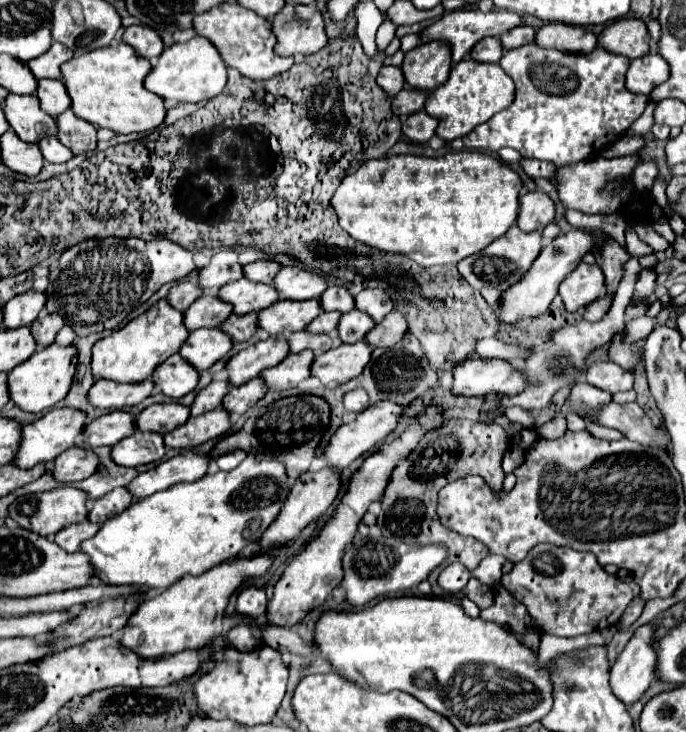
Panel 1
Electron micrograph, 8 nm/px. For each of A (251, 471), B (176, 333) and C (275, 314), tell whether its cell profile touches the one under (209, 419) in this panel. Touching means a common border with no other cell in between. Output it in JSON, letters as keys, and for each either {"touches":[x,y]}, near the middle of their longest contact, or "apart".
{"A":"apart","B":"apart","C":"apart"}

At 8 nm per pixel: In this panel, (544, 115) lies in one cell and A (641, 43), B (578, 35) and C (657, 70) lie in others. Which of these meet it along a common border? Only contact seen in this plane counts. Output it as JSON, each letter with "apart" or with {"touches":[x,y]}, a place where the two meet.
{"A":{"touches":[613,52]},"B":{"touches":[562,50]},"C":{"touches":[626,85]}}

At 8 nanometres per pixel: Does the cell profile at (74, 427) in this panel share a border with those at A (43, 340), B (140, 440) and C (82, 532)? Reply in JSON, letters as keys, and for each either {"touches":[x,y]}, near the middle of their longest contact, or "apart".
{"A":"apart","B":"apart","C":"apart"}

